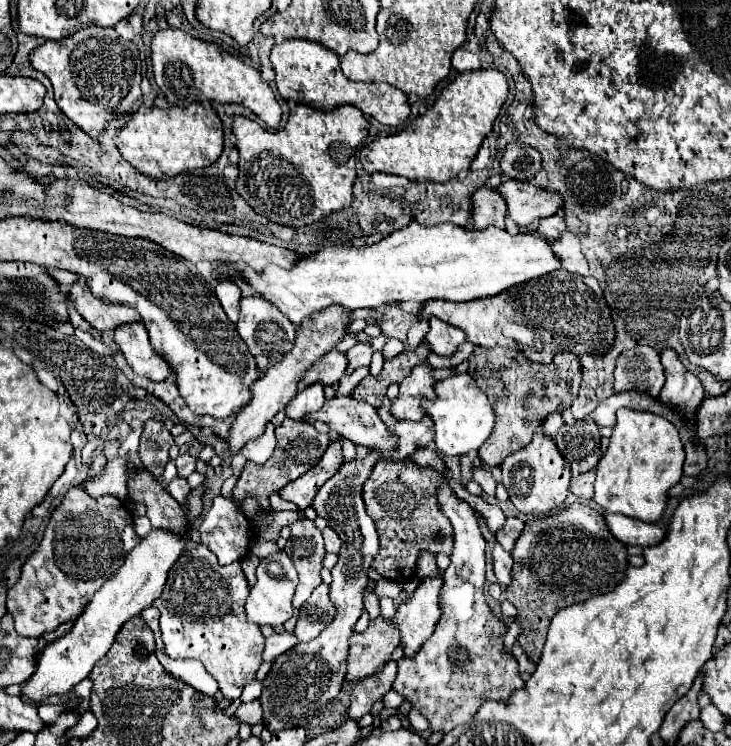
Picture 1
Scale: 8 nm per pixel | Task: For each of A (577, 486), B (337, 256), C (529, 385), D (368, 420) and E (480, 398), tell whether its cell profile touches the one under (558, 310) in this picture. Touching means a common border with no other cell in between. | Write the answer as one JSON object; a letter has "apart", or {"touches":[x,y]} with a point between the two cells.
{"A":"apart","B":{"touches":[492,295]},"C":{"touches":[524,355]},"D":"apart","E":"apart"}

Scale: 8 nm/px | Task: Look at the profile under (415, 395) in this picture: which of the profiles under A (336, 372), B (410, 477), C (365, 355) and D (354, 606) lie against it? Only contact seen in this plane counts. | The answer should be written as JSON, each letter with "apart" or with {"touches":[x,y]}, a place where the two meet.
{"A":"apart","B":"apart","C":"apart","D":{"touches":[412,420]}}

